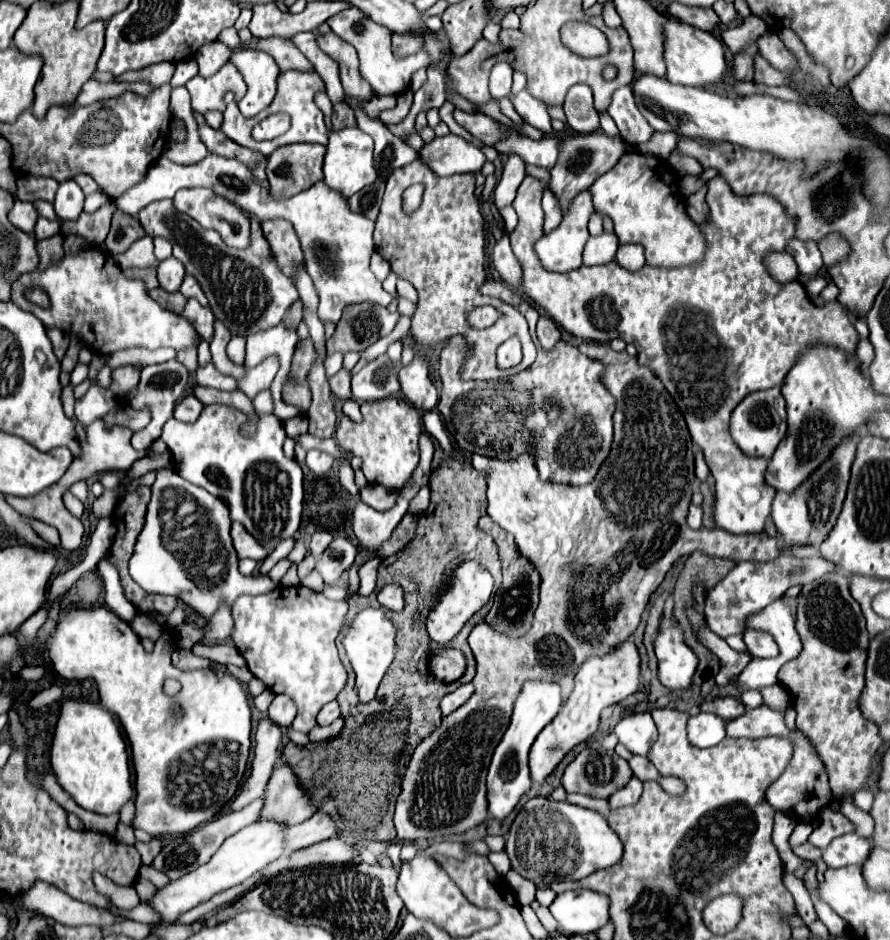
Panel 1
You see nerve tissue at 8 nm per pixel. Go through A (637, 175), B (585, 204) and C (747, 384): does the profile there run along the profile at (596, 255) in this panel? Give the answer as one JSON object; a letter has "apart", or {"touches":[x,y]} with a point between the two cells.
{"A":{"touches":[616,236]},"B":{"touches":[583,249]},"C":{"touches":[598,263]}}

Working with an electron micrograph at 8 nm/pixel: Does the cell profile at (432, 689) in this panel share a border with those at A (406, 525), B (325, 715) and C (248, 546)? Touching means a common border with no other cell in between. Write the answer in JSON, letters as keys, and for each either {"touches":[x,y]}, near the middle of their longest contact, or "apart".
{"A":{"touches":[414,534]},"B":{"touches":[339,707]},"C":"apart"}

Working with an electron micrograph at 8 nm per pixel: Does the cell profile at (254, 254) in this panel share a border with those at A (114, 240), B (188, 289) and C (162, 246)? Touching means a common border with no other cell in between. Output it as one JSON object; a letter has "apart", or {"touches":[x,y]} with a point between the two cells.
{"A":{"touches":[141,224]},"B":{"touches":[201,287]},"C":{"touches":[169,241]}}

